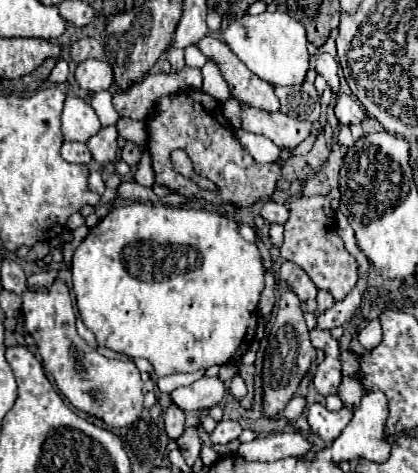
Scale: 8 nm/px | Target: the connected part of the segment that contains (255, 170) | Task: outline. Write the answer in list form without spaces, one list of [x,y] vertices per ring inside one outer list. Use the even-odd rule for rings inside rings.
[[[187,89],[179,91],[177,95],[161,97],[147,125],[151,135],[149,153],[153,161],[155,183],[165,185],[179,195],[205,199],[209,203],[231,203],[235,207],[251,207],[259,199],[271,197],[277,181],[281,179],[279,165],[261,165],[239,145],[231,125],[221,113],[221,105],[213,97],[207,97],[203,91]],[[175,149],[187,151],[187,155],[193,161],[195,173],[217,183],[219,191],[203,191],[191,179],[175,173],[171,165],[171,151]]]

